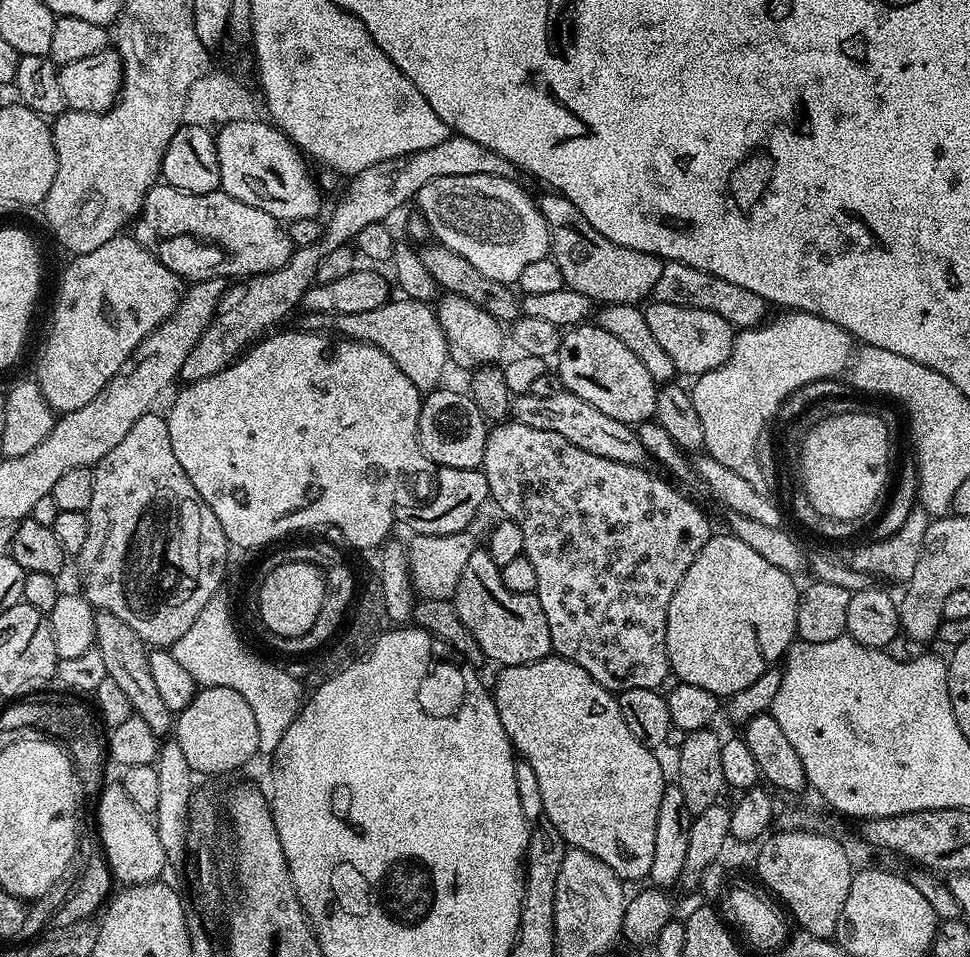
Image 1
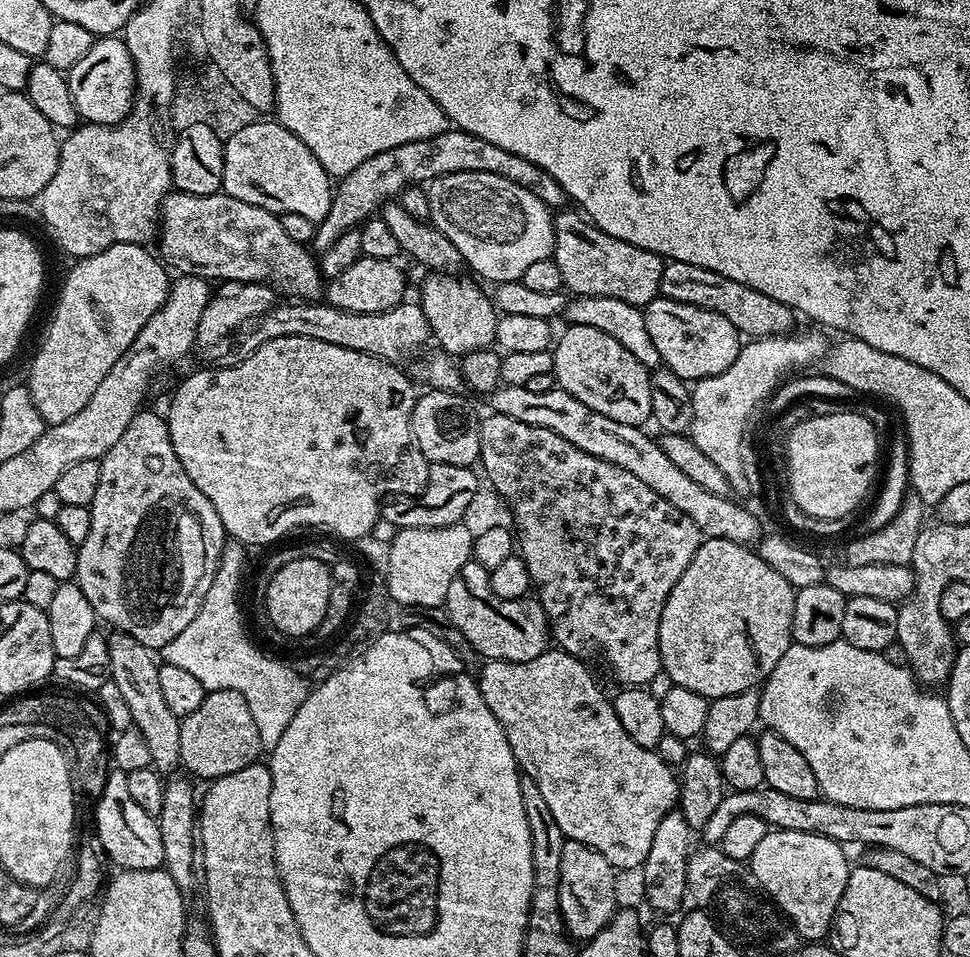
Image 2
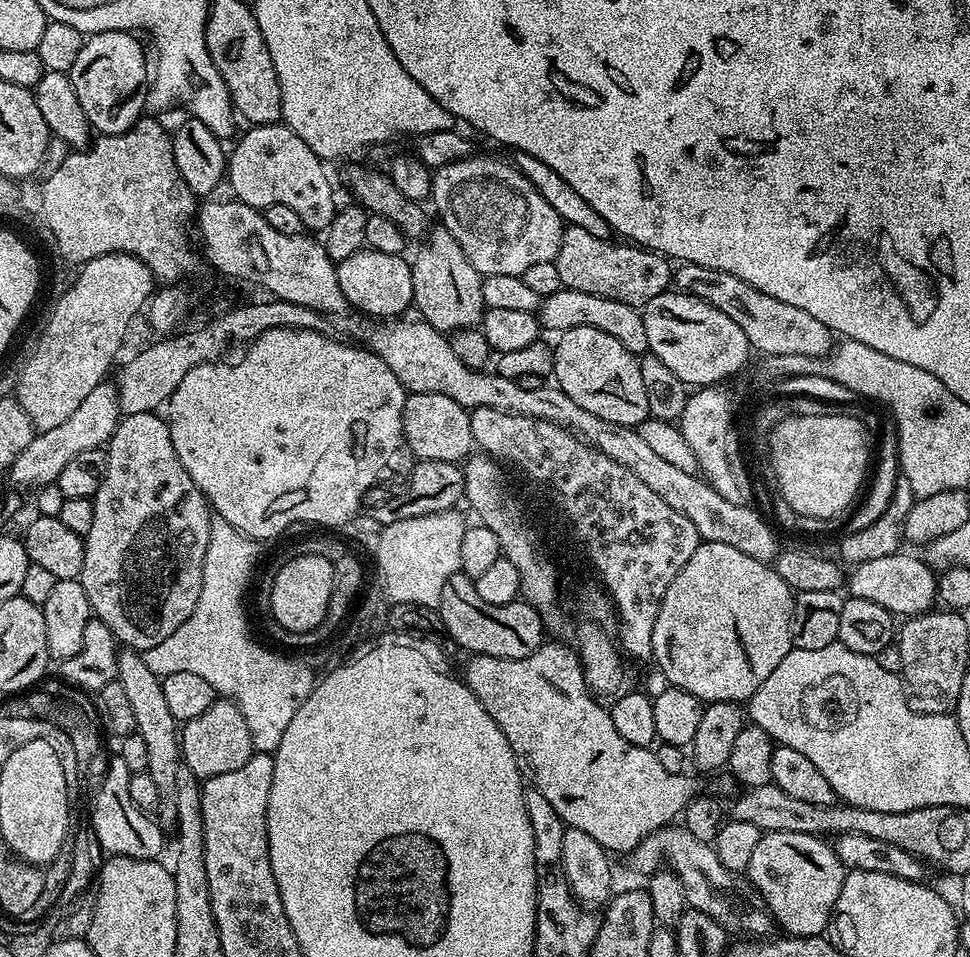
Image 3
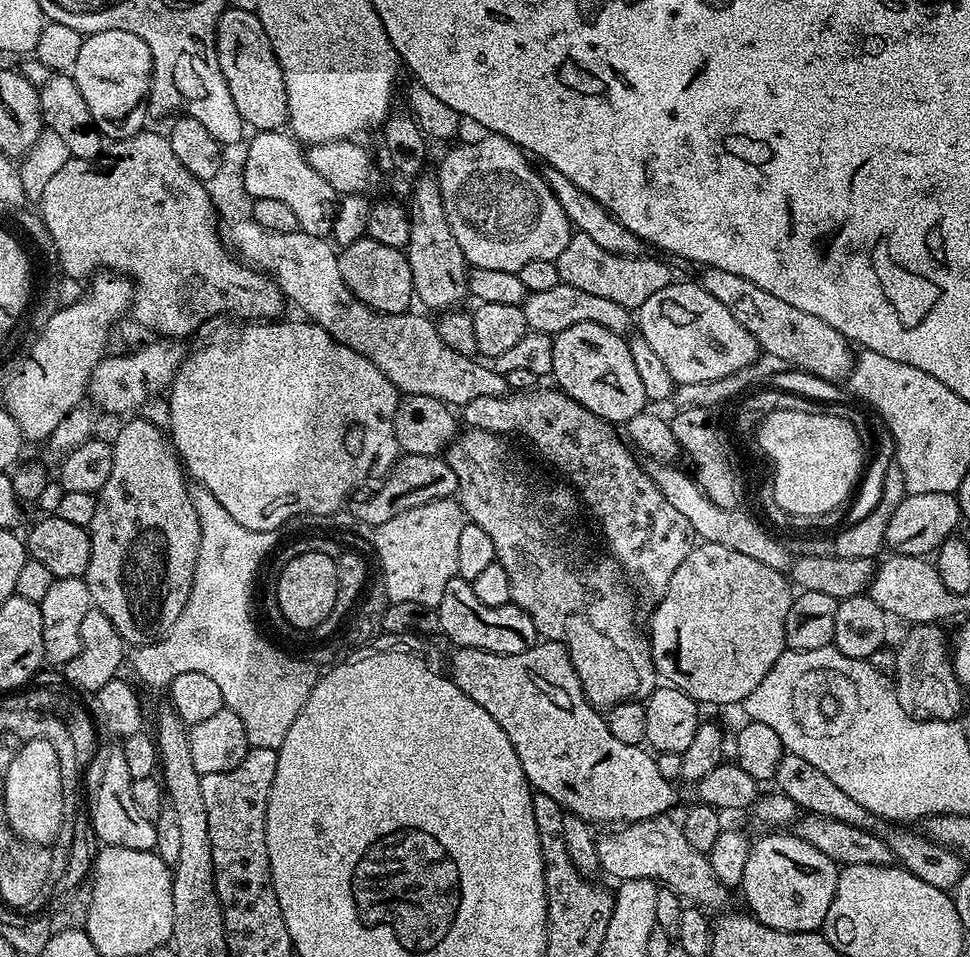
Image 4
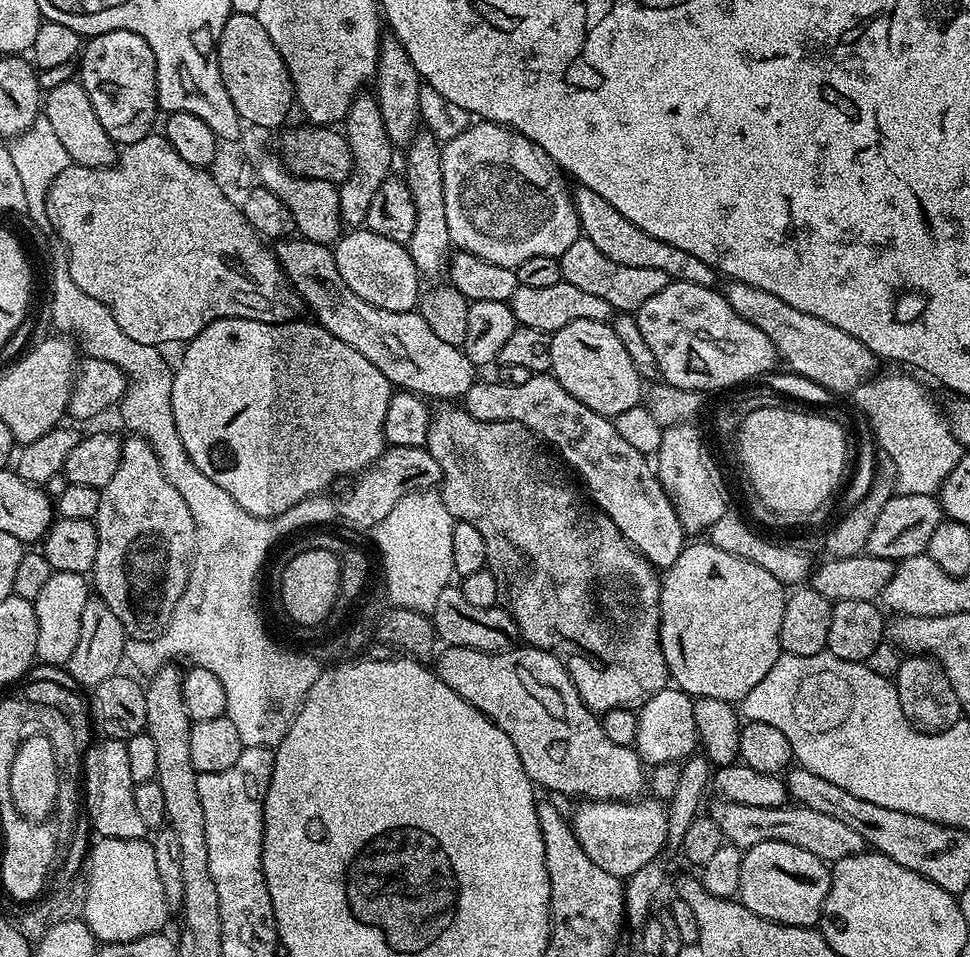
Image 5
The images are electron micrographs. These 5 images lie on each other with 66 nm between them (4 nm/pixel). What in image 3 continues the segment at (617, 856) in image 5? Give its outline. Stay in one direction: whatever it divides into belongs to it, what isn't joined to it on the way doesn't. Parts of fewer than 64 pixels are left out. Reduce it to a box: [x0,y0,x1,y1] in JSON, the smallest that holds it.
[630,826,777,938]

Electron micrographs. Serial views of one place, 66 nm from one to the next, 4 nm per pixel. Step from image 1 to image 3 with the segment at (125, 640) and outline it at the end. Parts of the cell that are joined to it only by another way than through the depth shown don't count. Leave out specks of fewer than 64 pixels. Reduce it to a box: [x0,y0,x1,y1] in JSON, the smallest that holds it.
[116,650,182,830]

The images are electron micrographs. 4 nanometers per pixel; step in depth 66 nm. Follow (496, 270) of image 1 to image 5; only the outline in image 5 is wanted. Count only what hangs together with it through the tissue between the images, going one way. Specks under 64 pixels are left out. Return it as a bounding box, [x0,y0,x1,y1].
[440,122,581,269]

